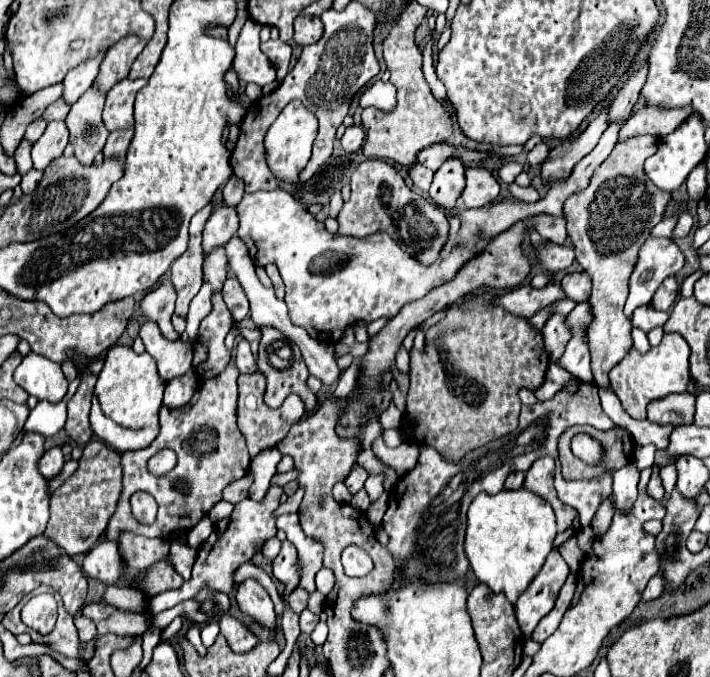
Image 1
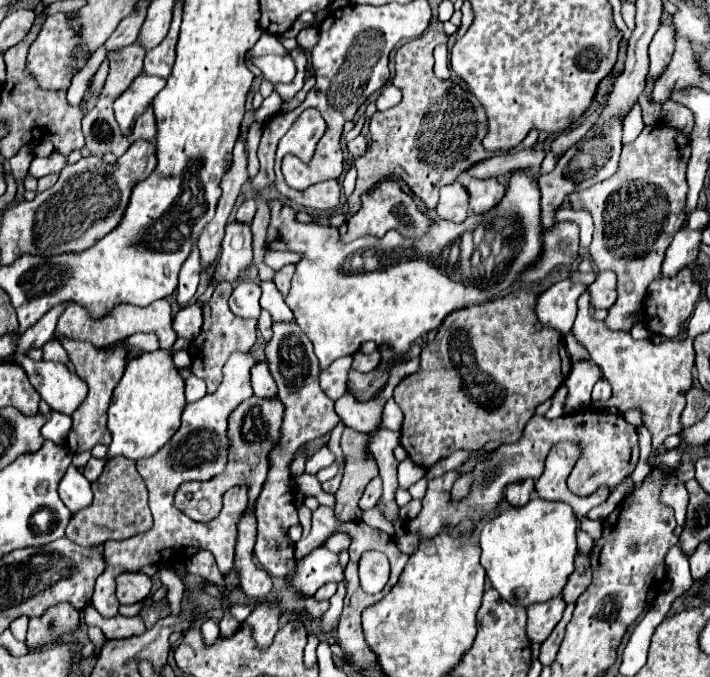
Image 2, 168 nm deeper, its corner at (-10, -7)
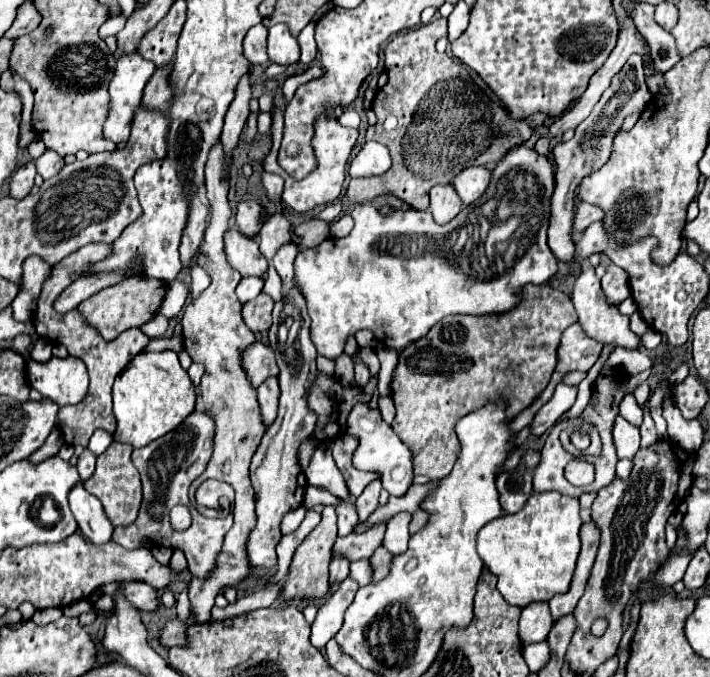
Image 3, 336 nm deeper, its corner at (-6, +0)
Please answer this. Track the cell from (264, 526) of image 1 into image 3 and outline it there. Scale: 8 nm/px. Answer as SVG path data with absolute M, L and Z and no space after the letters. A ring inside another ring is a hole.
M298 507L298 509L294 509L294 511L290 511L286 517L284 517L284 521L282 521L282 533L292 533L298 525L300 525L300 521L304 519L304 515L302 515L304 511L302 511L302 507Z

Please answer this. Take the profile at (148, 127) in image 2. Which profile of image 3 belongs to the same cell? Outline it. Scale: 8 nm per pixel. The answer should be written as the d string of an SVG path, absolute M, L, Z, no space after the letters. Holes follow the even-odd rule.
M170 65L156 69L154 77L146 83L144 87L144 97L140 107L150 109L150 111L164 111L168 101L172 99L172 89L168 85L168 75L170 75Z

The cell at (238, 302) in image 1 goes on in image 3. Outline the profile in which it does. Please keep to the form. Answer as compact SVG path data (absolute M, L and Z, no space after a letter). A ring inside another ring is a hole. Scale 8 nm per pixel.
M246 277L238 283L236 287L236 295L238 295L238 301L240 303L248 303L252 299L256 299L262 291L262 285L264 285L264 279L262 277Z

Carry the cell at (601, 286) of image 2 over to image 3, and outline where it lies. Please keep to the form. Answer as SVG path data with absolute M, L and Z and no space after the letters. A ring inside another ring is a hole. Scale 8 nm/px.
M614 263L606 267L606 275L602 277L602 291L606 299L612 305L622 303L630 295L630 285L628 285L628 273Z

